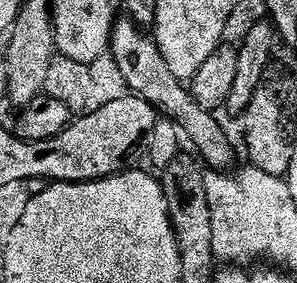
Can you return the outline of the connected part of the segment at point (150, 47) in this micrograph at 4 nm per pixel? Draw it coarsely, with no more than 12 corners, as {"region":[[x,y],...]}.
{"region":[[133,20],[109,55],[126,87],[174,121],[207,169],[235,167],[234,144]]}

